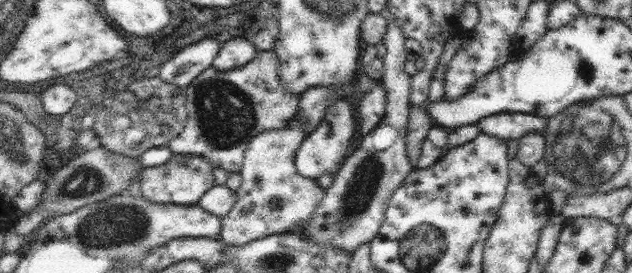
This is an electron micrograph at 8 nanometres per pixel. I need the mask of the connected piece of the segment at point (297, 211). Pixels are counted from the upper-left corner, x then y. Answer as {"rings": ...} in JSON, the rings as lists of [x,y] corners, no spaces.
{"rings":[[[295,115],[295,118],[289,122],[289,126],[285,129],[262,131],[259,135],[252,137],[251,142],[245,146],[244,161],[240,171],[241,185],[236,191],[237,201],[231,211],[221,217],[220,241],[225,247],[243,246],[271,235],[300,230],[313,217],[313,213],[323,200],[326,190],[316,180],[303,177],[296,168],[295,155],[303,139],[306,138],[302,126],[303,120],[299,120]]]}

